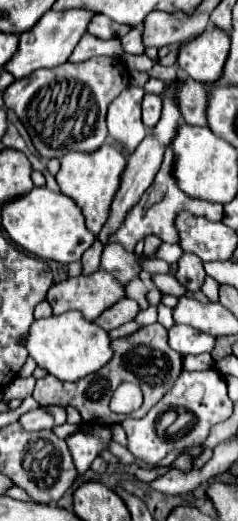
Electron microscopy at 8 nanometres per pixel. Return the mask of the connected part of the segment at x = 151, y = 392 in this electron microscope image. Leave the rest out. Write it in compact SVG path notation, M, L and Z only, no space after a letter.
M150 324L140 328L138 332L126 336L126 338L118 338L112 342L114 348L114 358L98 372L78 380L78 382L62 382L58 378L54 378L52 374L48 374L46 378L36 382L34 388L34 398L40 406L74 406L80 414L82 420L86 424L104 424L104 426L112 426L112 424L120 424L124 420L124 416L114 414L108 404L110 398L114 394L114 390L122 384L122 382L132 382L138 384L142 394L144 394L144 402L140 406L138 412L132 412L132 418L144 418L150 408L162 400L162 396L170 390L170 386L174 386L174 382L178 380L178 374L182 372L182 354L178 354L176 350L170 350L168 346L168 330L164 326Z

